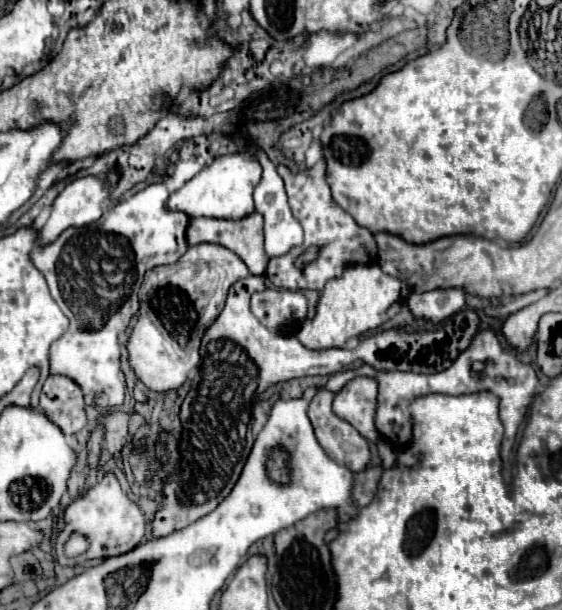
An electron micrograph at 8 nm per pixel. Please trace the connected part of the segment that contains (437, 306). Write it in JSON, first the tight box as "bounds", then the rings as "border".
{"bounds":[408,289,468,321],"border":[[[436,289],[428,293],[412,293],[408,305],[416,317],[430,321],[444,321],[466,305],[468,293],[464,289]]]}

